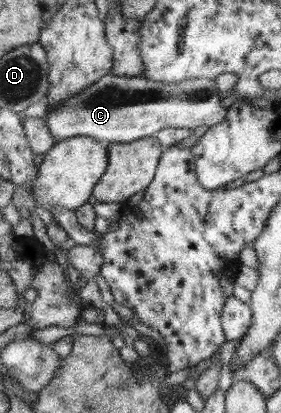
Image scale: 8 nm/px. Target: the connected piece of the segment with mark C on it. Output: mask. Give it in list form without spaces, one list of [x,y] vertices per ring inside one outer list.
[[[109,72],[58,106],[47,107],[43,118],[57,141],[89,136],[106,145],[130,143],[145,136],[155,136],[166,127],[194,130],[202,125],[211,127],[224,120],[228,107],[221,106],[220,93],[214,79],[197,78],[161,84],[143,75],[125,77]]]

